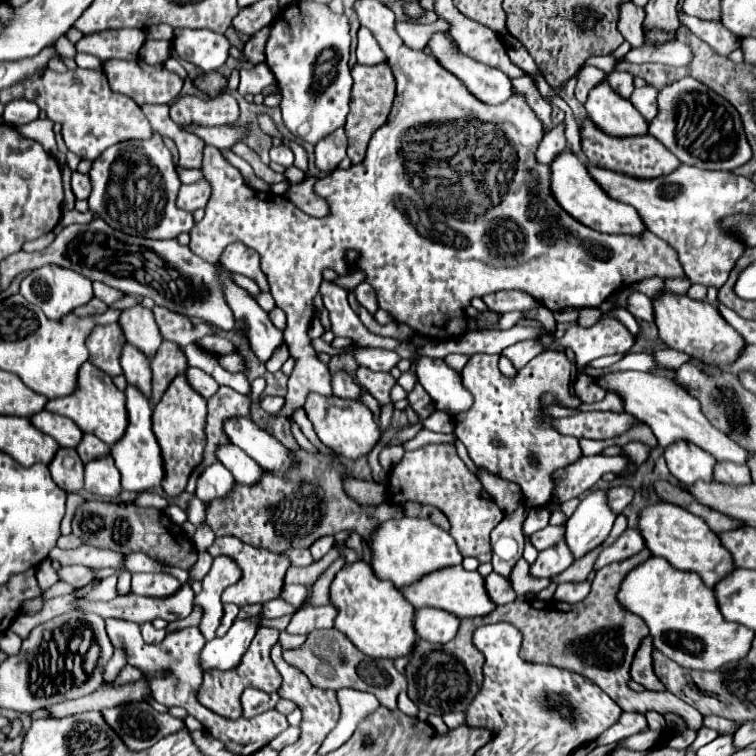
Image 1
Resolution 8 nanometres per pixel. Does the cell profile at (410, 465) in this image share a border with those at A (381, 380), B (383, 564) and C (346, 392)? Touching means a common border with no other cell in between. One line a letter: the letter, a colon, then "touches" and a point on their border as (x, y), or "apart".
A: apart
B: touches (455, 543)
C: apart

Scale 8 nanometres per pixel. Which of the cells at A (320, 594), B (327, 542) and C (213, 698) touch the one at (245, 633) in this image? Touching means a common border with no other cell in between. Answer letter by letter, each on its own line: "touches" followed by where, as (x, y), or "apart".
A: apart
B: apart
C: touches (238, 661)

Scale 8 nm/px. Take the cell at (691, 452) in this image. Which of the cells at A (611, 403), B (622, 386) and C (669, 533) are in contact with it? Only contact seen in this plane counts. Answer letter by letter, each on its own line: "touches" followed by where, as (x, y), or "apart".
A: apart
B: touches (695, 445)
C: apart

